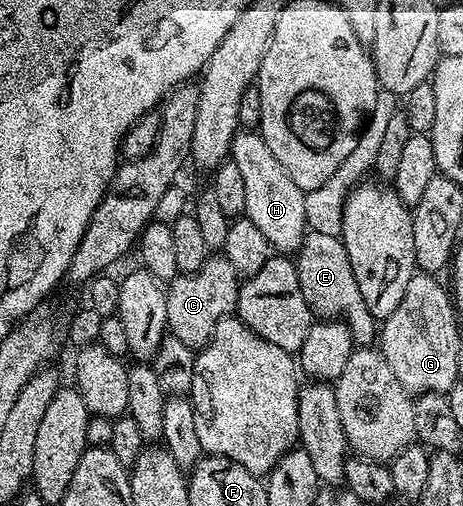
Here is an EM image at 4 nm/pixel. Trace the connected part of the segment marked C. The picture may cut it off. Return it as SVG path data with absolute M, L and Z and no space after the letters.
M211 256L202 268L191 274L179 274L165 287L168 304L169 333L185 346L201 348L212 336L216 324L238 309L238 288L240 279L228 264L225 256Z

